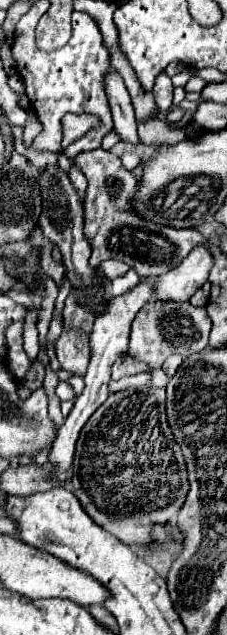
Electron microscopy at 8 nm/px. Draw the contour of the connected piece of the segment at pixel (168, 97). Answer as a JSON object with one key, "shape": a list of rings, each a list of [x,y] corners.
{"shape":[[[162,72],[156,78],[154,90],[152,90],[154,92],[154,98],[156,98],[156,106],[158,106],[160,112],[168,112],[172,108],[172,90],[174,90],[174,86],[172,86],[168,74]]]}

